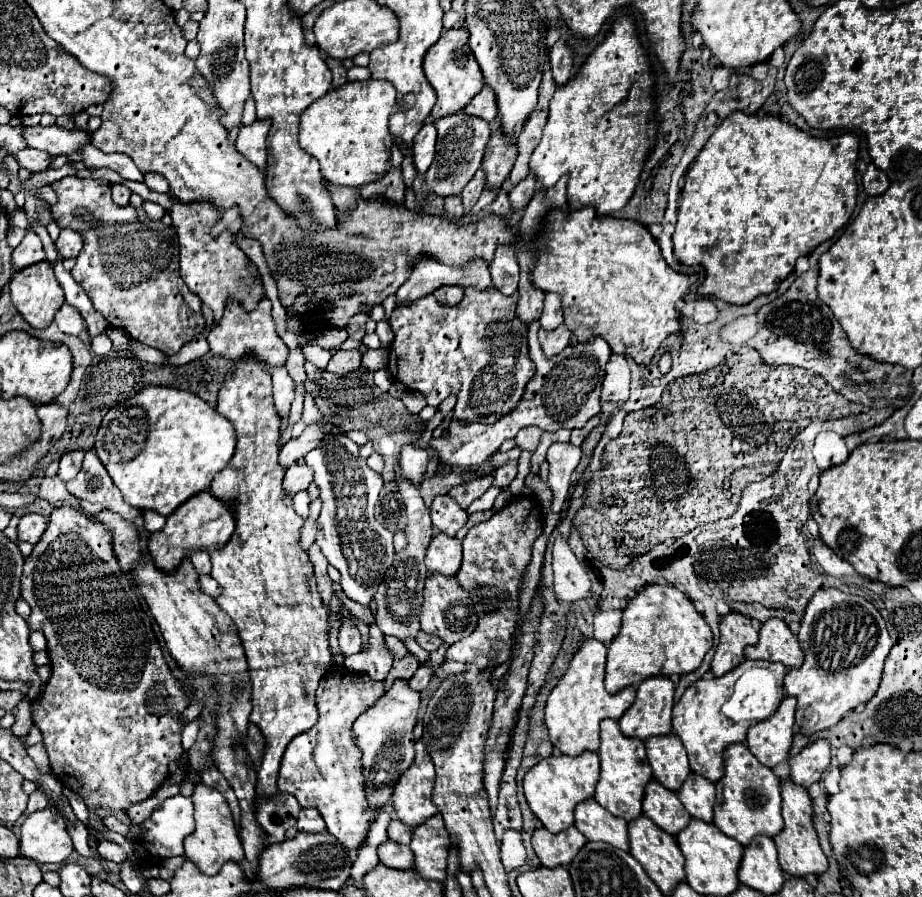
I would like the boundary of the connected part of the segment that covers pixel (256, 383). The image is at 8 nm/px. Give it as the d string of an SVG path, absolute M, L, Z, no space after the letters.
M252 353L240 359L236 363L236 371L232 371L232 375L228 375L224 385L220 387L216 411L234 425L238 443L232 463L228 463L212 479L210 493L222 503L228 503L232 507L236 531L222 549L210 551L212 561L210 577L216 579L224 589L224 593L216 599L216 603L222 611L226 611L232 617L246 651L248 673L252 681L252 705L254 705L250 721L256 723L266 737L266 751L262 757L262 767L258 771L256 791L258 795L270 795L276 791L278 767L284 749L296 735L308 731L318 721L314 691L318 689L318 683L322 675L328 671L332 659L328 649L328 609L322 605L320 593L316 589L314 567L308 557L308 551L302 549L298 543L304 517L296 515L292 507L292 497L284 495L282 489L282 479L286 473L286 469L278 463L282 417L274 407L272 379L268 365L260 363L260 359L256 361Z

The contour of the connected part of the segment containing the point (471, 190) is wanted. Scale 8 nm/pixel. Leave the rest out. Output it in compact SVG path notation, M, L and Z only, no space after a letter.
M484 169L476 171L476 175L472 177L472 181L470 181L470 183L464 187L464 191L460 193L466 213L474 207L474 203L476 203L478 197L482 195L482 191L484 191Z

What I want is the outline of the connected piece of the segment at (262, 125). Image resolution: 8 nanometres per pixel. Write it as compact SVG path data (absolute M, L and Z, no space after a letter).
M256 119L252 125L240 129L236 139L236 151L250 159L258 169L266 169L266 135L270 129L270 119Z

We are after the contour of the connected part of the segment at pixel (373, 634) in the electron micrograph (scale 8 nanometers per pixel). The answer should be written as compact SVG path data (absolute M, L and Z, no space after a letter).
M370 623L368 633L368 645L356 655L345 658L345 666L352 673L366 673L374 681L384 681L390 667L392 667L392 653L388 651L384 643L384 633L378 629L378 625Z

